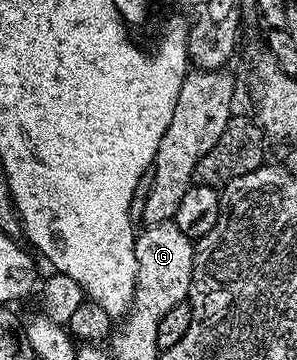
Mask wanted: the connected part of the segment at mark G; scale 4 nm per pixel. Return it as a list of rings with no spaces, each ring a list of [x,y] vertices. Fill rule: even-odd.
[[[176,222],[159,223],[153,227],[144,227],[136,236],[136,288],[132,294],[130,310],[123,316],[119,324],[119,331],[128,331],[132,335],[132,329],[140,331],[144,323],[148,323],[155,330],[157,323],[162,319],[166,312],[169,312],[174,305],[185,302],[188,297],[188,290],[192,284],[192,253],[194,250],[193,240],[178,229]]]

